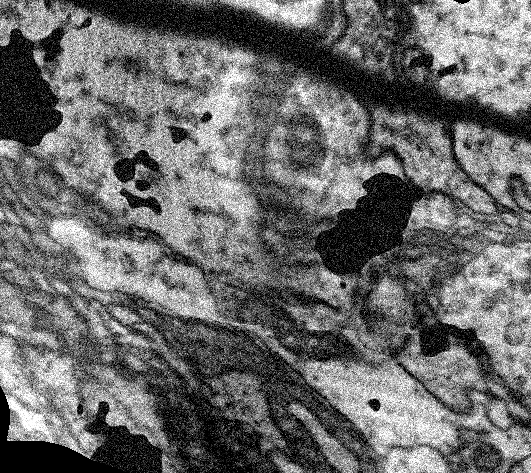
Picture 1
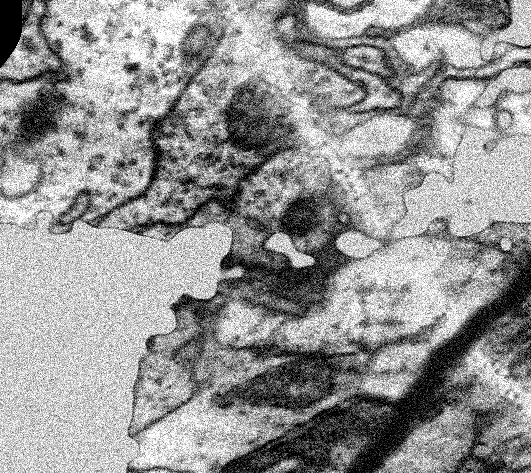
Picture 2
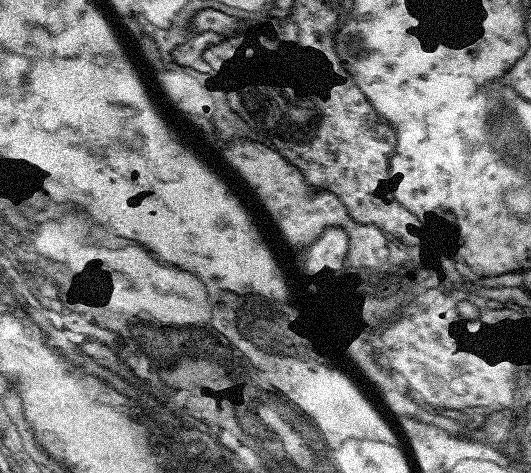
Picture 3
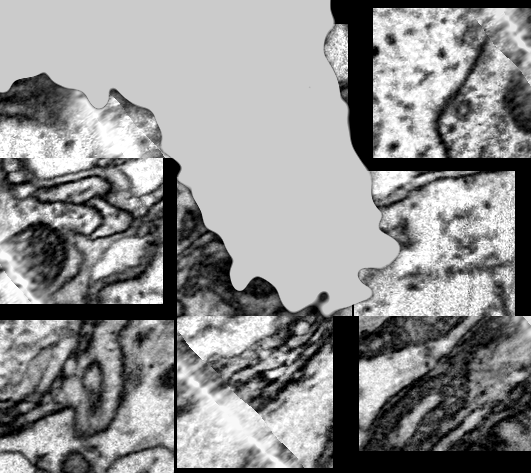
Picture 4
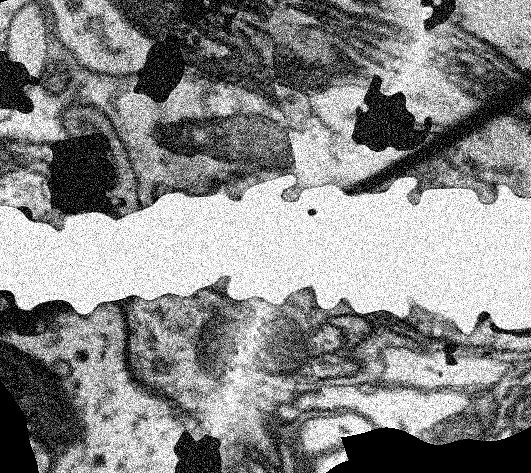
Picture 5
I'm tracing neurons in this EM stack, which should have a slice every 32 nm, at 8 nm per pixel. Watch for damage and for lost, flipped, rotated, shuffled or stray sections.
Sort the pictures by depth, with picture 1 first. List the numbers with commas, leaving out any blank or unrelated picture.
1, 2, 3, 4, 5

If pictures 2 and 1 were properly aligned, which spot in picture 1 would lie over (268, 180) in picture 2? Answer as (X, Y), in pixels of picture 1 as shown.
(345, 109)

